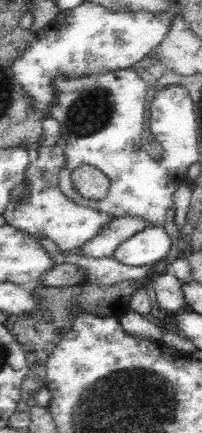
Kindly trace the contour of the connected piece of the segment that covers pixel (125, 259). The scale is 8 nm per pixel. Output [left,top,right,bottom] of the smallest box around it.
[112,226,172,267]

